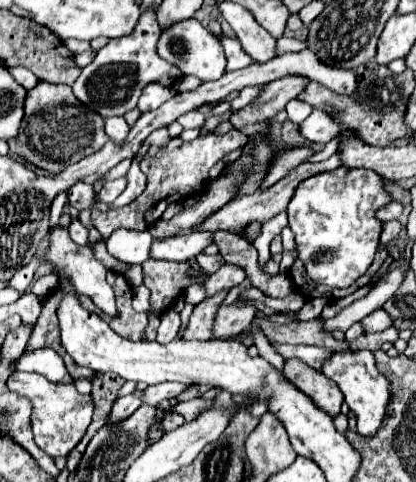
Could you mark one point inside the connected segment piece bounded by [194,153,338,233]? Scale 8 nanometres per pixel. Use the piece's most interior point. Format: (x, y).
(264, 204)

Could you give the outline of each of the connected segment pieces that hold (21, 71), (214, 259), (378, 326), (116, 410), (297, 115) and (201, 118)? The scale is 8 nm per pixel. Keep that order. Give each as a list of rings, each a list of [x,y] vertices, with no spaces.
[[[8,67],[8,71],[10,71],[10,75],[16,79],[16,83],[22,85],[24,89],[30,89],[30,87],[34,87],[34,85],[38,83],[36,75],[30,73],[26,67]]]
[[[198,255],[196,257],[196,261],[200,263],[200,267],[204,269],[204,273],[208,273],[208,275],[212,275],[220,265],[222,265],[222,257],[220,255]]]
[[[384,309],[374,311],[374,315],[368,315],[366,319],[360,321],[364,333],[376,333],[376,331],[384,331],[386,327],[390,327],[390,315],[386,315]]]
[[[132,395],[118,397],[116,403],[112,405],[112,413],[110,413],[108,423],[114,423],[114,421],[118,421],[118,419],[126,419],[126,417],[130,417],[140,405],[142,405],[142,401],[140,401],[140,399],[132,399]]]
[[[288,103],[286,113],[292,123],[302,123],[312,113],[312,107],[308,103]]]
[[[194,109],[194,111],[190,111],[190,113],[186,113],[186,115],[182,115],[179,117],[179,123],[186,129],[200,129],[202,125],[204,125],[204,121],[206,121],[206,115],[202,113],[202,111],[198,111],[198,109]]]

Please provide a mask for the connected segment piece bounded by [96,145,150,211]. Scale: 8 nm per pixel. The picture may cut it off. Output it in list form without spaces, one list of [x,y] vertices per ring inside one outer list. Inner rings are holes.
[[[142,145],[140,147],[140,151],[138,151],[138,155],[132,159],[132,165],[130,165],[130,169],[128,169],[128,187],[126,187],[126,191],[112,203],[112,205],[106,205],[106,203],[98,203],[96,207],[100,209],[100,211],[108,211],[108,209],[118,209],[118,207],[124,207],[124,205],[128,205],[128,203],[132,203],[142,191],[144,191],[144,187],[146,187],[146,175],[140,171],[140,159],[148,153],[148,149],[150,149],[150,145]]]

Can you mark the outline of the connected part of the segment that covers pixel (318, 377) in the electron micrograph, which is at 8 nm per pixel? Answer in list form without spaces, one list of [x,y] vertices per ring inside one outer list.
[[[288,359],[284,363],[284,377],[298,387],[304,395],[308,395],[316,407],[320,407],[330,417],[336,417],[342,407],[342,391],[338,391],[336,383],[326,379],[320,371],[314,371],[306,363],[298,359]]]

